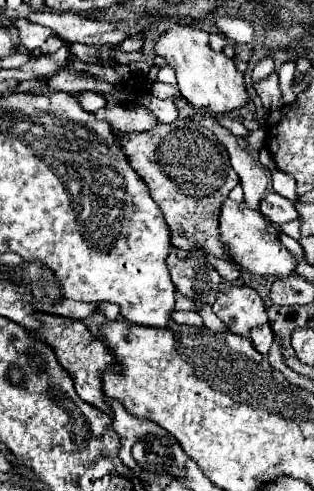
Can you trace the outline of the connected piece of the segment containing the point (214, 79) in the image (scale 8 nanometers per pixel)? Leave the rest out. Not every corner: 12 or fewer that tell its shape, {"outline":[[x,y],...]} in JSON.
{"outline":[[173,23],[155,55],[181,95],[213,113],[249,101],[233,59],[209,33]]}

